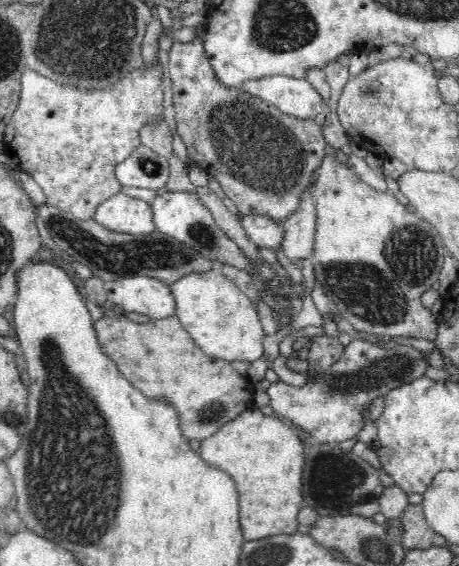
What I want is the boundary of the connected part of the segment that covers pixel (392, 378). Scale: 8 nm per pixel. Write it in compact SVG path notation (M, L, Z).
M356 338L351 339L350 344L344 347L343 355L339 357L339 361L327 369L324 382L312 383L309 381L303 387L287 385L282 381L272 382L266 392L271 400L273 413L281 414L283 418L291 420L298 429L309 432L312 436L312 442L339 444L357 438L364 427L364 423L368 420L366 413L374 398L386 396L391 388L399 384L425 376L428 366L430 365L425 360L425 351L419 351L411 346L401 344L397 344L392 349L385 349L377 346L377 344Z

